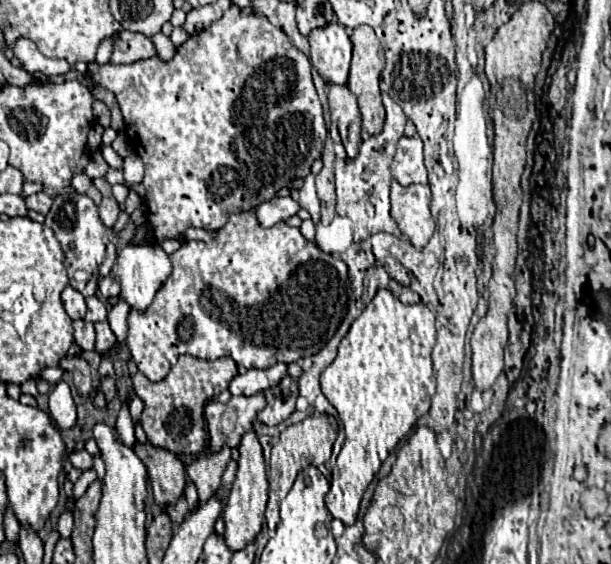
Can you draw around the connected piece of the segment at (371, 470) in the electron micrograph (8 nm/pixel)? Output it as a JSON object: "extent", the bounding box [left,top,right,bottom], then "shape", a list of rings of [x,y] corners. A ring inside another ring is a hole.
{"extent":[320,290,436,524],"shape":[[[378,290],[366,310],[352,322],[348,334],[338,346],[334,362],[322,372],[320,384],[328,402],[338,410],[338,416],[346,430],[346,442],[338,454],[336,467],[332,471],[330,492],[326,494],[326,506],[330,514],[344,524],[354,524],[360,508],[362,494],[380,470],[383,456],[398,446],[414,428],[416,420],[428,412],[430,400],[436,394],[436,378],[432,370],[432,348],[436,342],[434,314],[424,304],[402,304],[390,290]]]}

